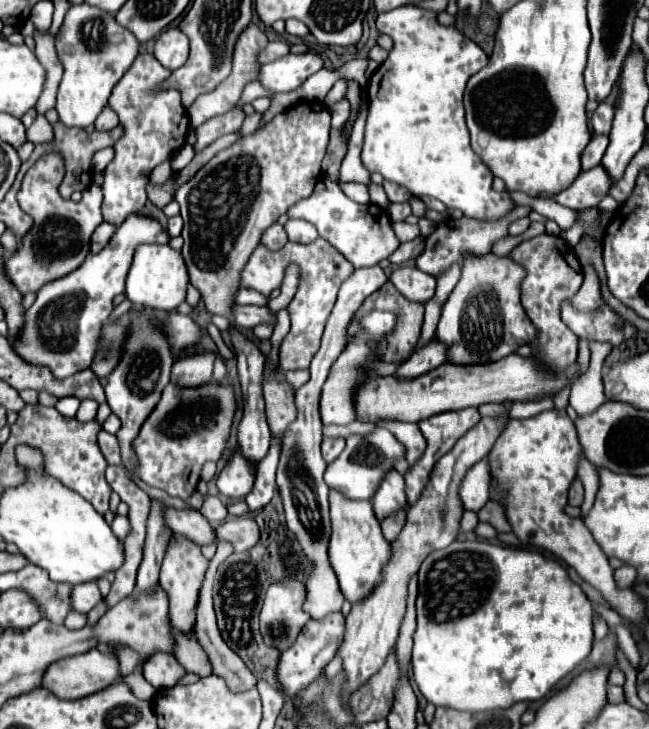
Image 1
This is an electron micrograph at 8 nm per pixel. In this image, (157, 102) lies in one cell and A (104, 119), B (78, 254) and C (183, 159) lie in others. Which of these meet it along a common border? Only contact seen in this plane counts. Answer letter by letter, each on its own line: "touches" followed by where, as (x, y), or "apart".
A: touches (115, 112)
B: touches (101, 203)
C: touches (177, 149)

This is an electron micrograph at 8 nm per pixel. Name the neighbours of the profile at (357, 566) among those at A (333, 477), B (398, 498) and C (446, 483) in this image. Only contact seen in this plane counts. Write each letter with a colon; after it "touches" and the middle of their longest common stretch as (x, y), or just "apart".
A: touches (348, 496)
B: touches (374, 512)
C: touches (380, 576)

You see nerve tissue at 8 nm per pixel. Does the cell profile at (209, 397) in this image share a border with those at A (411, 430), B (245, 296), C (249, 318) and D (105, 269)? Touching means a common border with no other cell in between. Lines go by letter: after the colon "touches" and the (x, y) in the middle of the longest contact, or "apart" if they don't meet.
A: apart
B: apart
C: apart
D: apart

